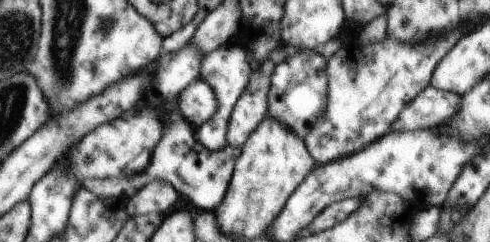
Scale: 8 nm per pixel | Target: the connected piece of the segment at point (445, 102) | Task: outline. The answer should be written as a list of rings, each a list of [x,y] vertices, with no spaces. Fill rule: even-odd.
[[[428,87],[398,115],[392,131],[416,131],[446,125],[460,109],[460,95]]]

